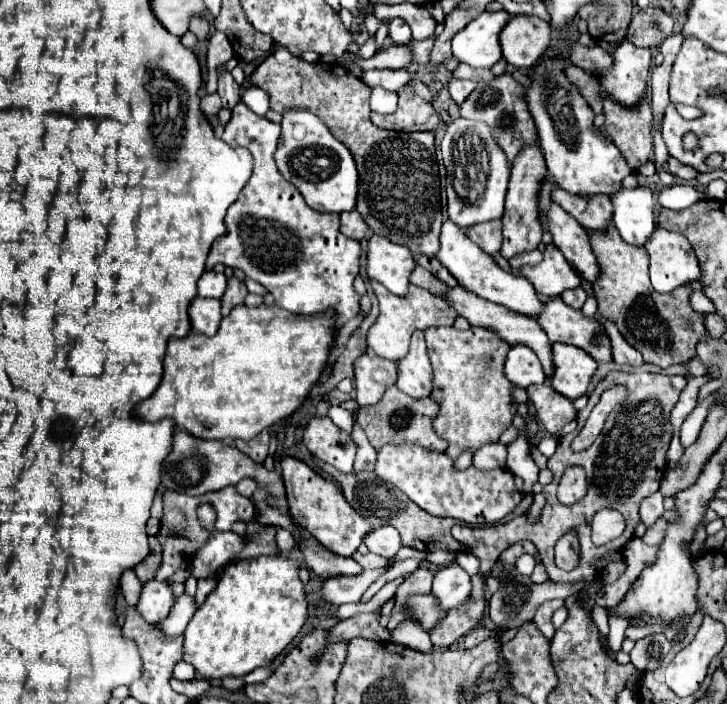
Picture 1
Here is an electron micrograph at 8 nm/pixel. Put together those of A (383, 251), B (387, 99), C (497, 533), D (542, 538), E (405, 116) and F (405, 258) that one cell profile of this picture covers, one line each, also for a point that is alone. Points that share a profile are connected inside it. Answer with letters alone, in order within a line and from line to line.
A F
B
C D
E

